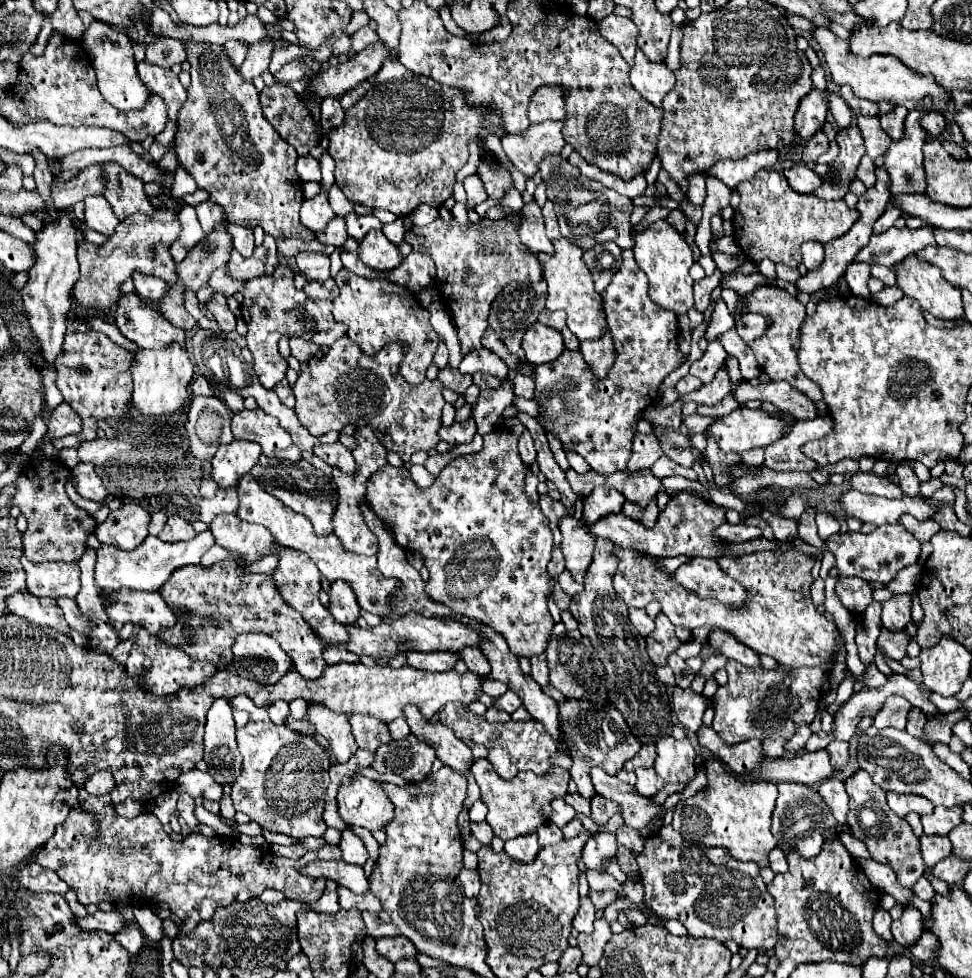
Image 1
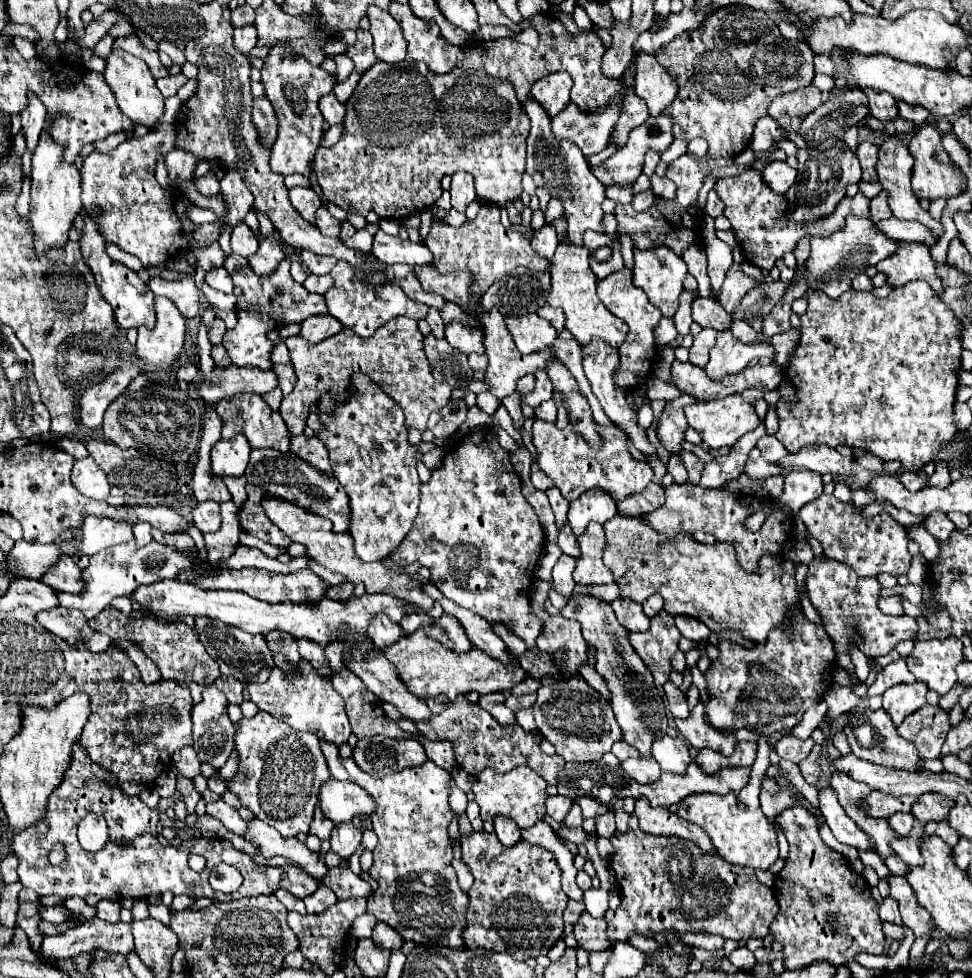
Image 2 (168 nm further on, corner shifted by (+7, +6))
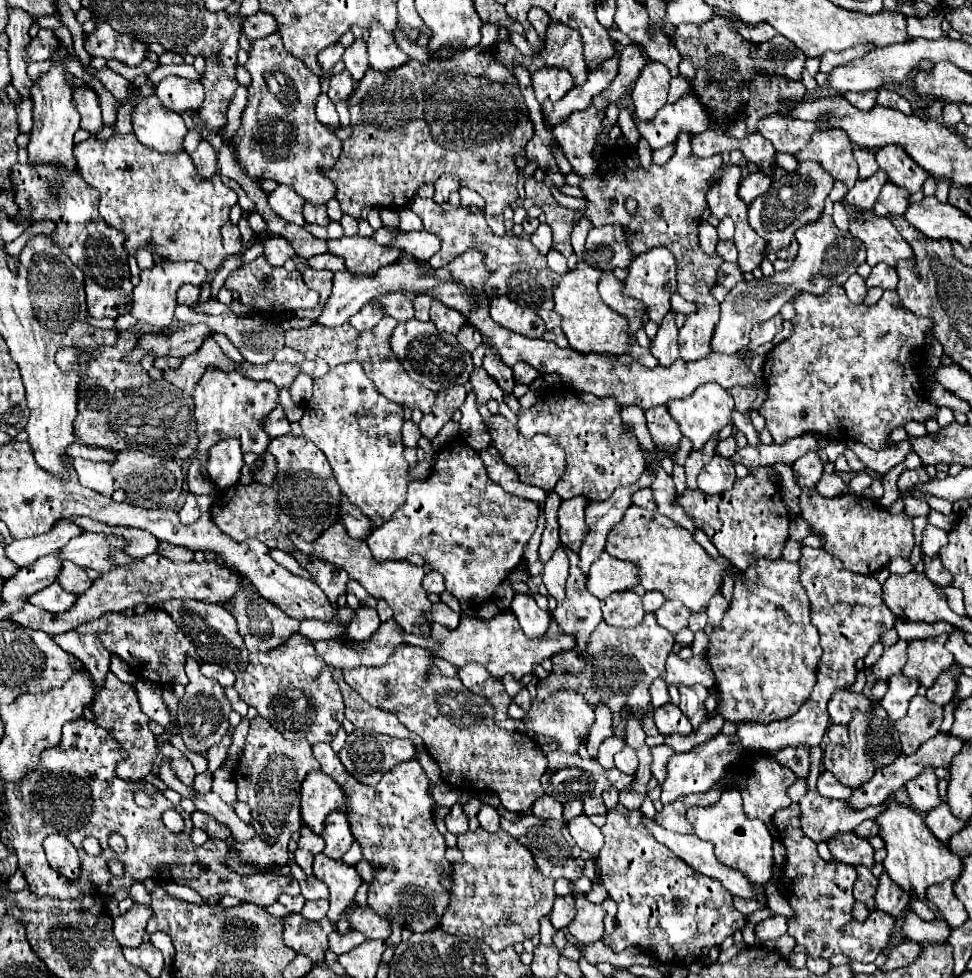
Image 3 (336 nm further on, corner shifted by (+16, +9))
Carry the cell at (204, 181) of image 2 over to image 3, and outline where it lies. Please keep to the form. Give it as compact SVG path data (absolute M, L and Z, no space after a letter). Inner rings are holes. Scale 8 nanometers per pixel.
M206 140L198 144L196 152L192 154L192 160L202 178L210 178L216 172L216 154L214 154L214 148Z

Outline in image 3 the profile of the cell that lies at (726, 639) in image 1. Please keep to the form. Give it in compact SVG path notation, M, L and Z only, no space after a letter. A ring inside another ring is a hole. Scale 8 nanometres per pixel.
M666 600L662 604L662 608L658 608L656 616L658 616L658 624L660 626L664 626L672 634L676 634L676 632L680 632L682 628L688 626L690 612L678 600Z

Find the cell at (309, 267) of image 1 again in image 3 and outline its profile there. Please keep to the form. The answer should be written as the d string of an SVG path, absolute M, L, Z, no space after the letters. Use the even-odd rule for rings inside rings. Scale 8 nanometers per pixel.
M316 254L312 258L306 260L310 268L314 270L330 270L330 272L340 272L344 270L344 260L340 256L334 256L334 254Z

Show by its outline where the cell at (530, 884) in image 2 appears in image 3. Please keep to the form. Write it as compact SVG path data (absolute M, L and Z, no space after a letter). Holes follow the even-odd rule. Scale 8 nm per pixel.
M478 828L476 832L458 834L458 850L464 856L462 866L454 866L452 882L450 882L450 904L444 916L440 918L440 928L446 934L454 936L476 936L484 940L492 950L504 950L506 946L514 946L516 942L524 942L534 938L540 932L540 920L552 912L554 902L554 880L544 878L540 870L536 870L536 862L532 852L508 832L498 830L496 834Z

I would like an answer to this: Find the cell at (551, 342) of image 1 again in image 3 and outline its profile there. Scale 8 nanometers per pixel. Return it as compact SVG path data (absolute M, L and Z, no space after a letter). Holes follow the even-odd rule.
M506 296L490 300L490 316L500 326L514 330L526 338L542 338L546 332L544 320L532 308L522 308Z

